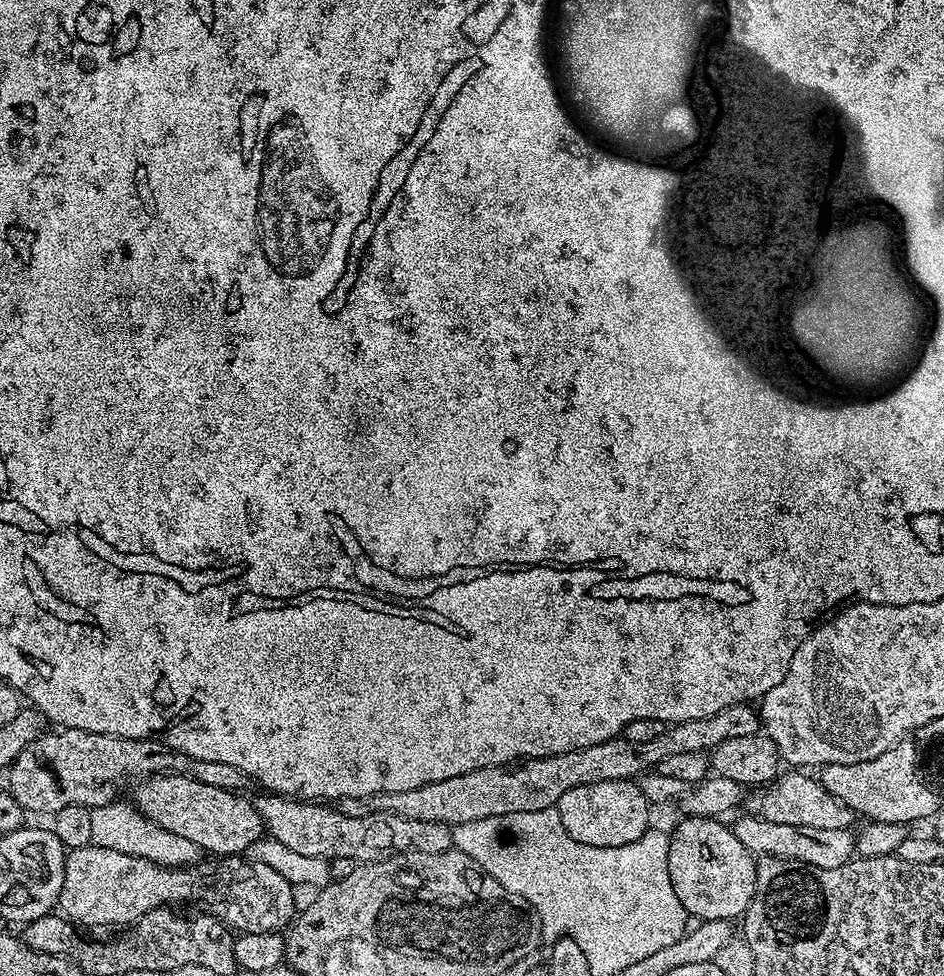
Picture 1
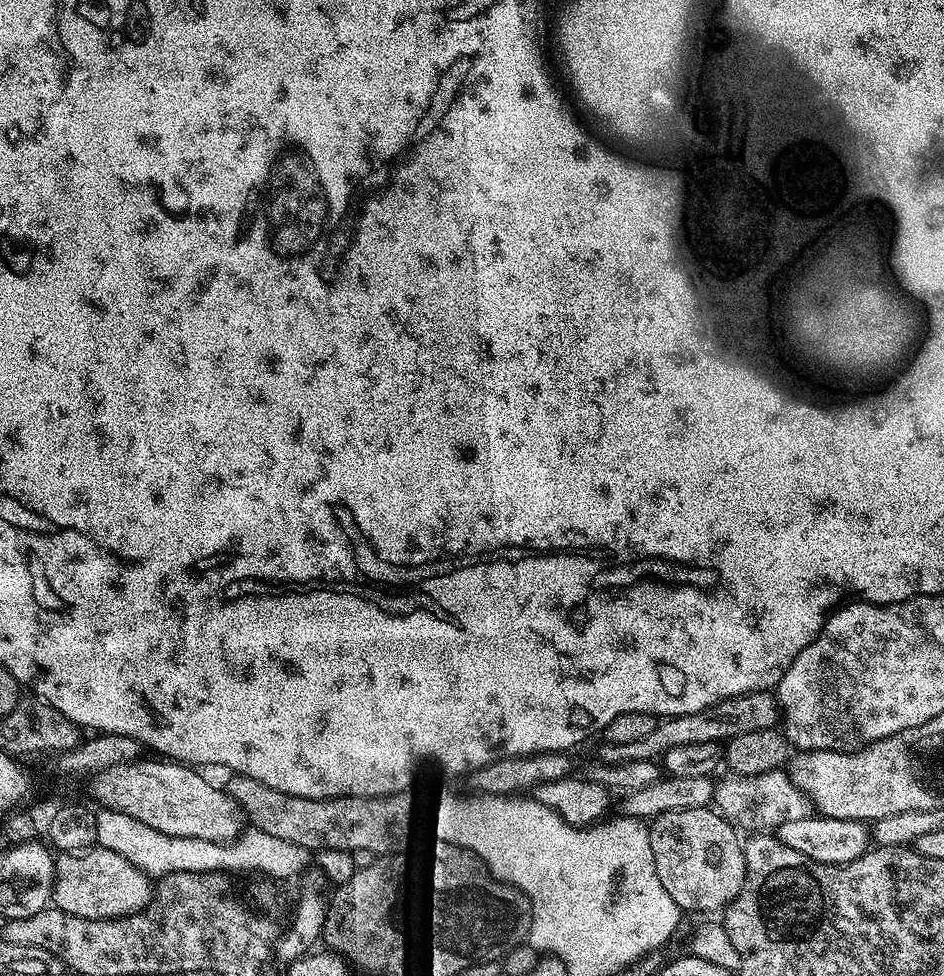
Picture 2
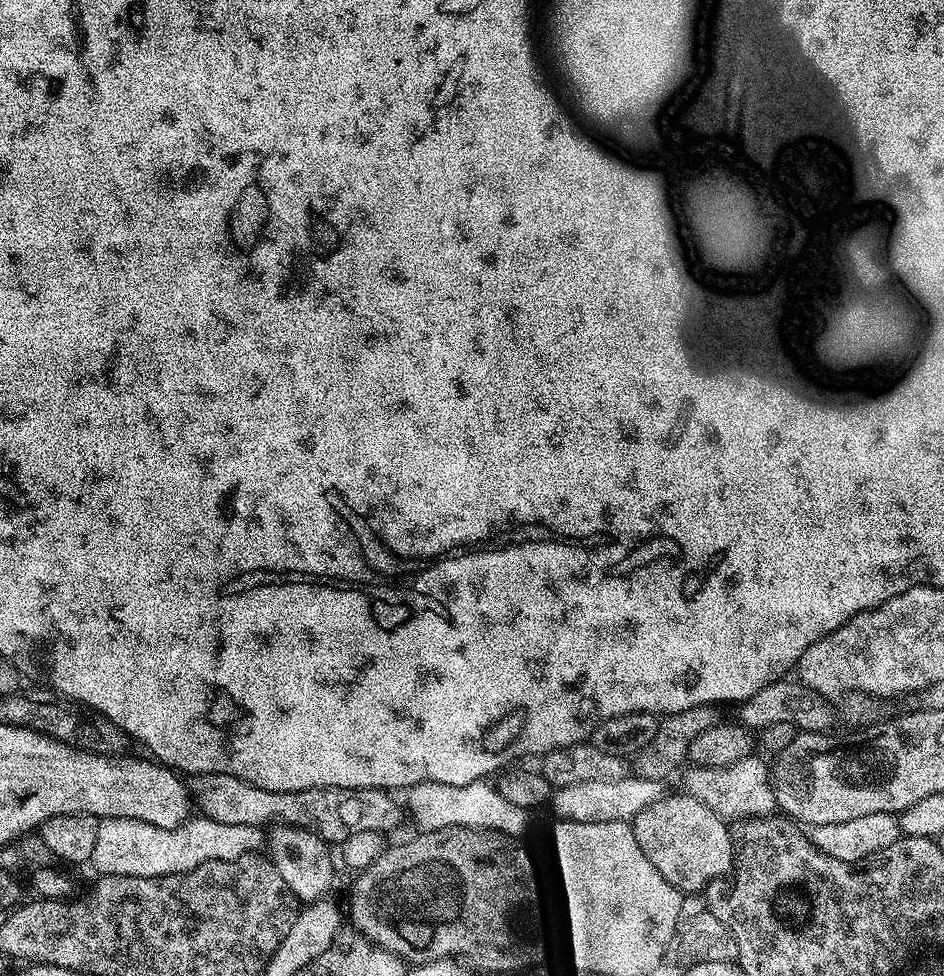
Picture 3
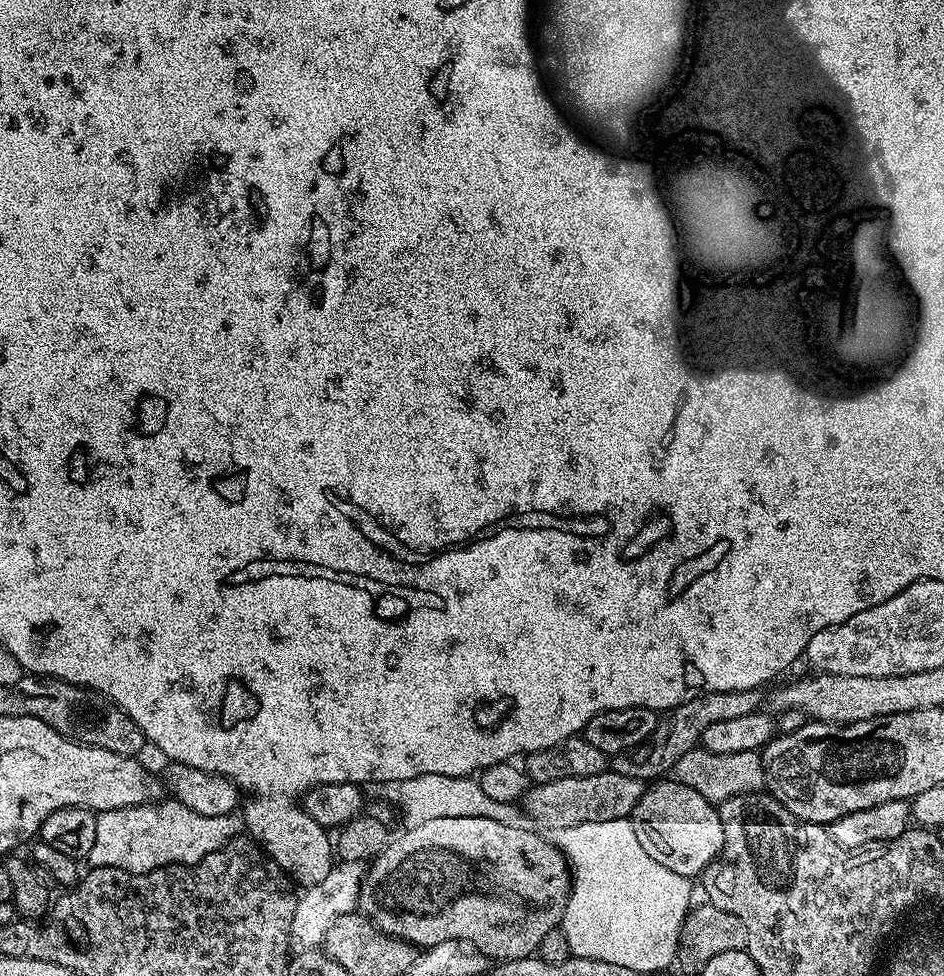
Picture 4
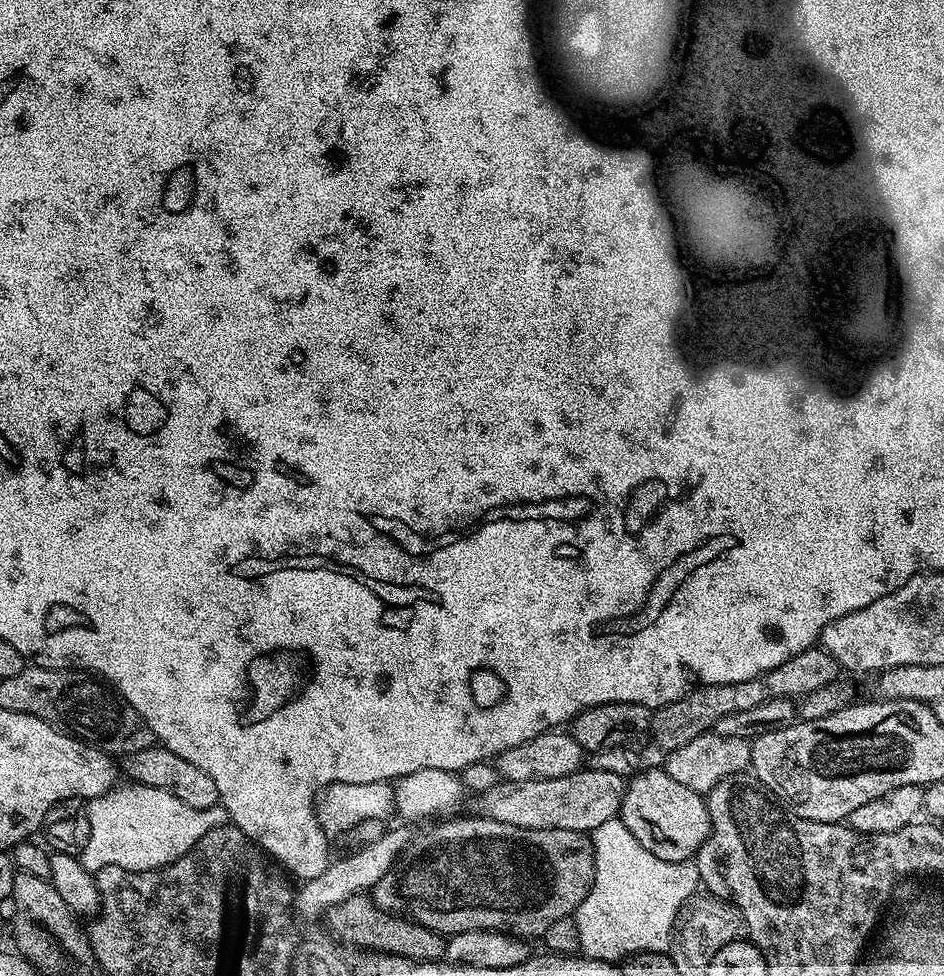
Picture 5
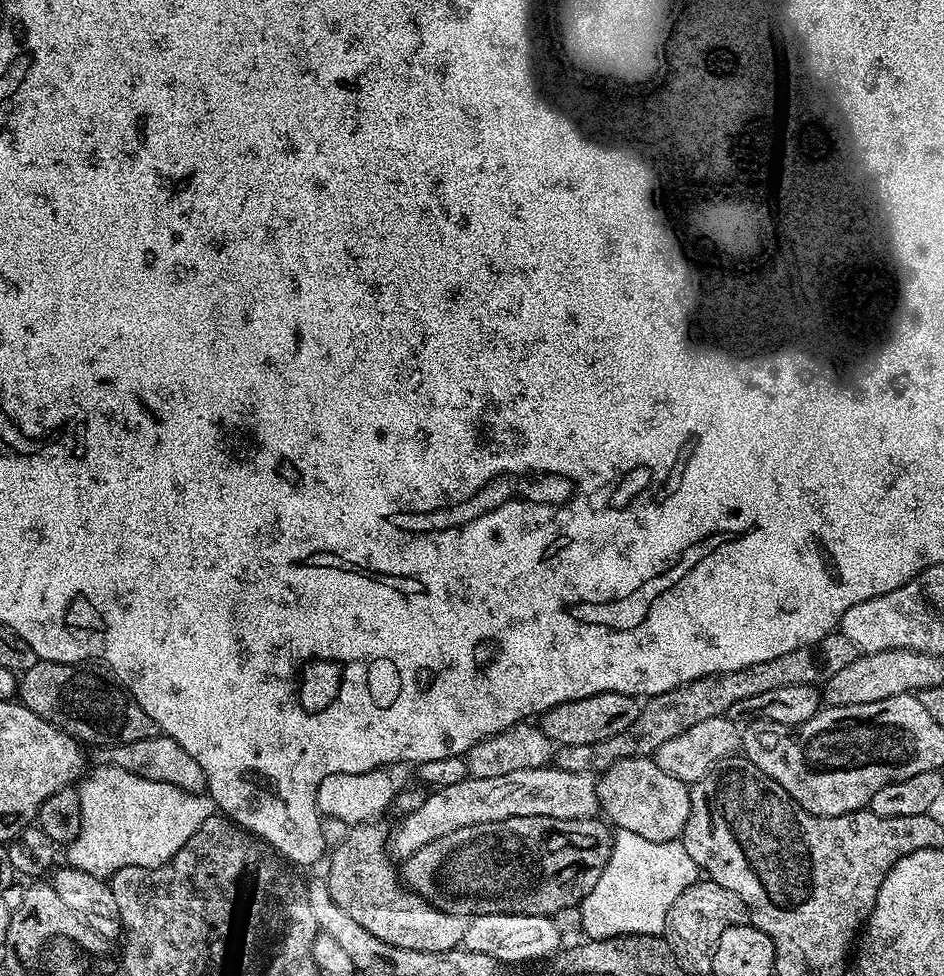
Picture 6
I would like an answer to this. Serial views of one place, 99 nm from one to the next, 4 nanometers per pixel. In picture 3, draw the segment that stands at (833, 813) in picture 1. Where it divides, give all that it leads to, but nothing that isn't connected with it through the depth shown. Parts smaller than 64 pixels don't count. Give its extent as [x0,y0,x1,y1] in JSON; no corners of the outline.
[687,754,777,822]

